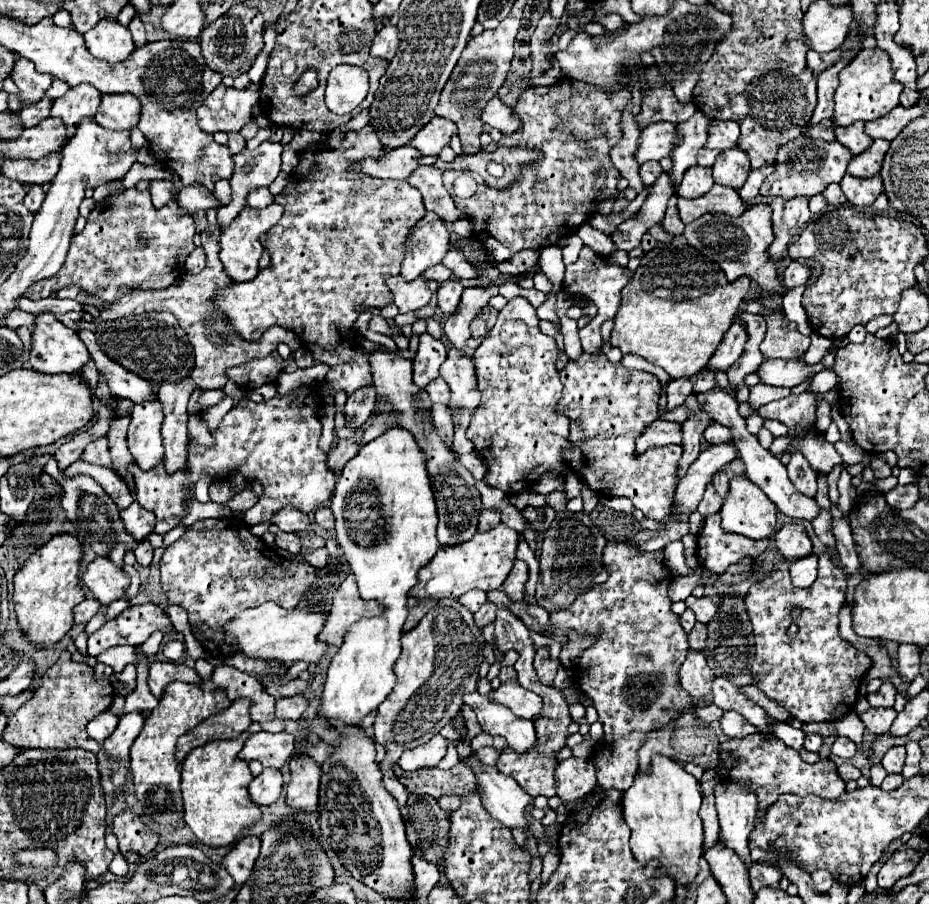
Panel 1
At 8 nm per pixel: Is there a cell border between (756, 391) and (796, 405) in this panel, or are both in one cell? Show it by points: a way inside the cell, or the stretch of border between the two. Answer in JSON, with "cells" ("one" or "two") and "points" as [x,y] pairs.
{"cells":"two","points":[[757,411],[762,405],[768,404],[769,402],[778,399],[786,398],[787,396],[790,396],[792,394]]}

